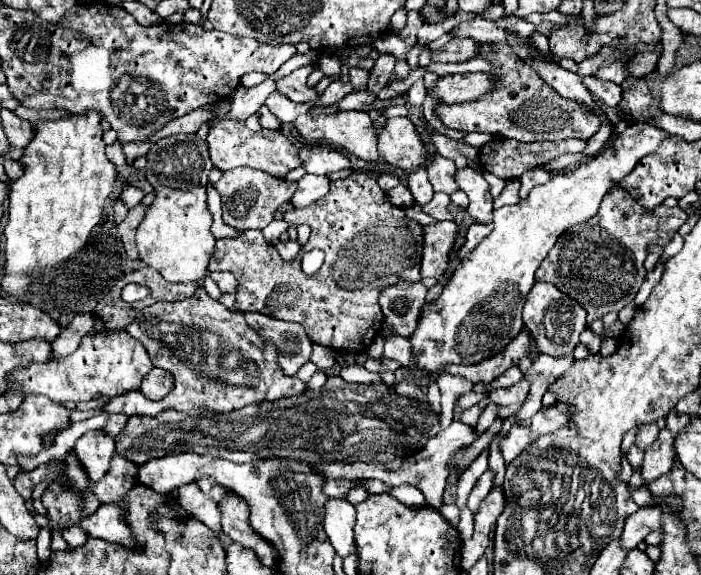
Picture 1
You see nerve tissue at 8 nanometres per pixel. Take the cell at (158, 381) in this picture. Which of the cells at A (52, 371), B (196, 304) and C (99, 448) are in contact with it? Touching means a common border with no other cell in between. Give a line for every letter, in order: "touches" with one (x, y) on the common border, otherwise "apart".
A: touches (144, 376)
B: touches (168, 392)
C: apart

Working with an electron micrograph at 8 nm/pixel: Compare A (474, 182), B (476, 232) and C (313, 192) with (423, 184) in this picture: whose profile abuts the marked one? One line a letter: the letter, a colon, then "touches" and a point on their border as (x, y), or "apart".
A: apart
B: apart
C: apart

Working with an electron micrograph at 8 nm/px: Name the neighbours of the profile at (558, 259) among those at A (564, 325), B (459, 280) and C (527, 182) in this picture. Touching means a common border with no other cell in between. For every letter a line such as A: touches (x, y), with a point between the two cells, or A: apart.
A: touches (567, 296)
B: touches (572, 226)
C: apart

